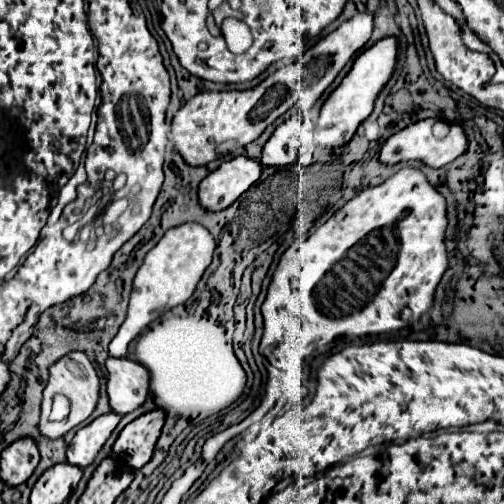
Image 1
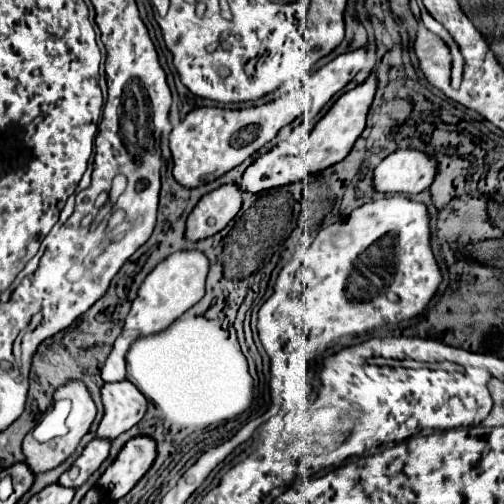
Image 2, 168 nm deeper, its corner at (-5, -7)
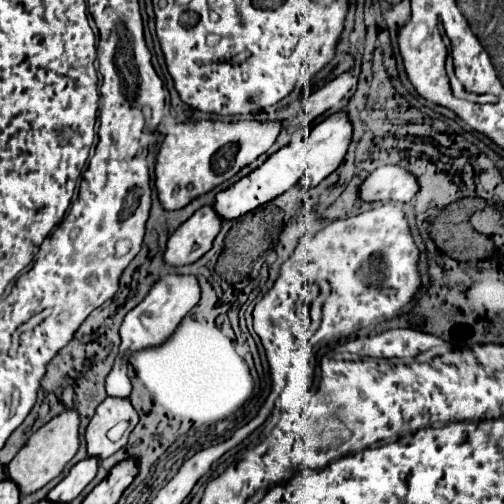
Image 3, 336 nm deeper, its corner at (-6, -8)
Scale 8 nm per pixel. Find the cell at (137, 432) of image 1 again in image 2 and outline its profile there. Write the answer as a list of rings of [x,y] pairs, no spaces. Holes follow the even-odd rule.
[[[133,437],[117,455],[117,459],[105,469],[99,477],[97,487],[109,489],[111,487],[111,501],[119,501],[127,495],[135,483],[149,471],[157,457],[155,443],[149,437]]]

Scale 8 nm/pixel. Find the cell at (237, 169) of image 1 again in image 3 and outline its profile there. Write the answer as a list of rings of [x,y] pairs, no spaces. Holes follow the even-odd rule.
[[[202,206],[168,240],[164,260],[172,266],[196,262],[212,248],[212,242],[218,236],[222,222],[224,220],[218,216],[214,206]]]

